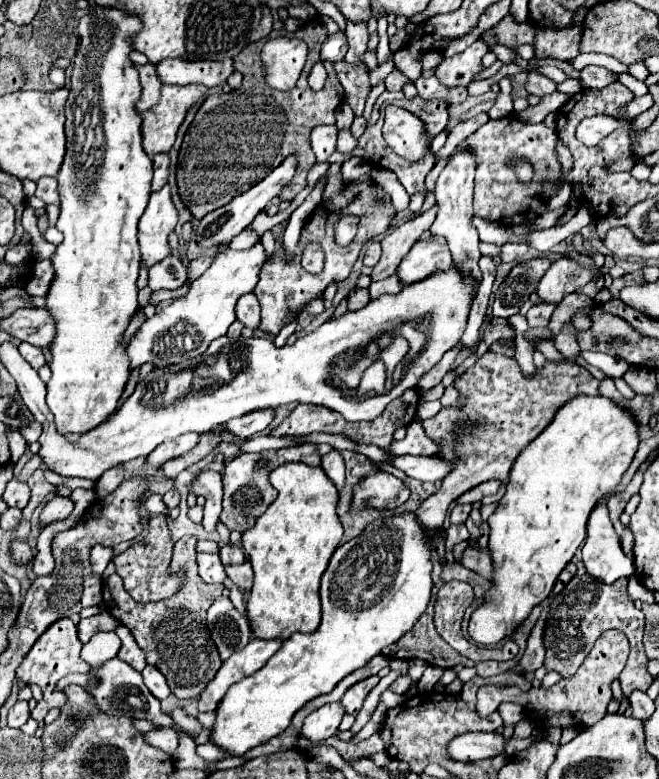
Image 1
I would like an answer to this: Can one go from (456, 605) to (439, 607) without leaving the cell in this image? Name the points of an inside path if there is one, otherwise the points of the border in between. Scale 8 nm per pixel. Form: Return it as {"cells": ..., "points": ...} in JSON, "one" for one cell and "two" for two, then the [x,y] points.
{"cells":"one","points":[[447,611]]}

